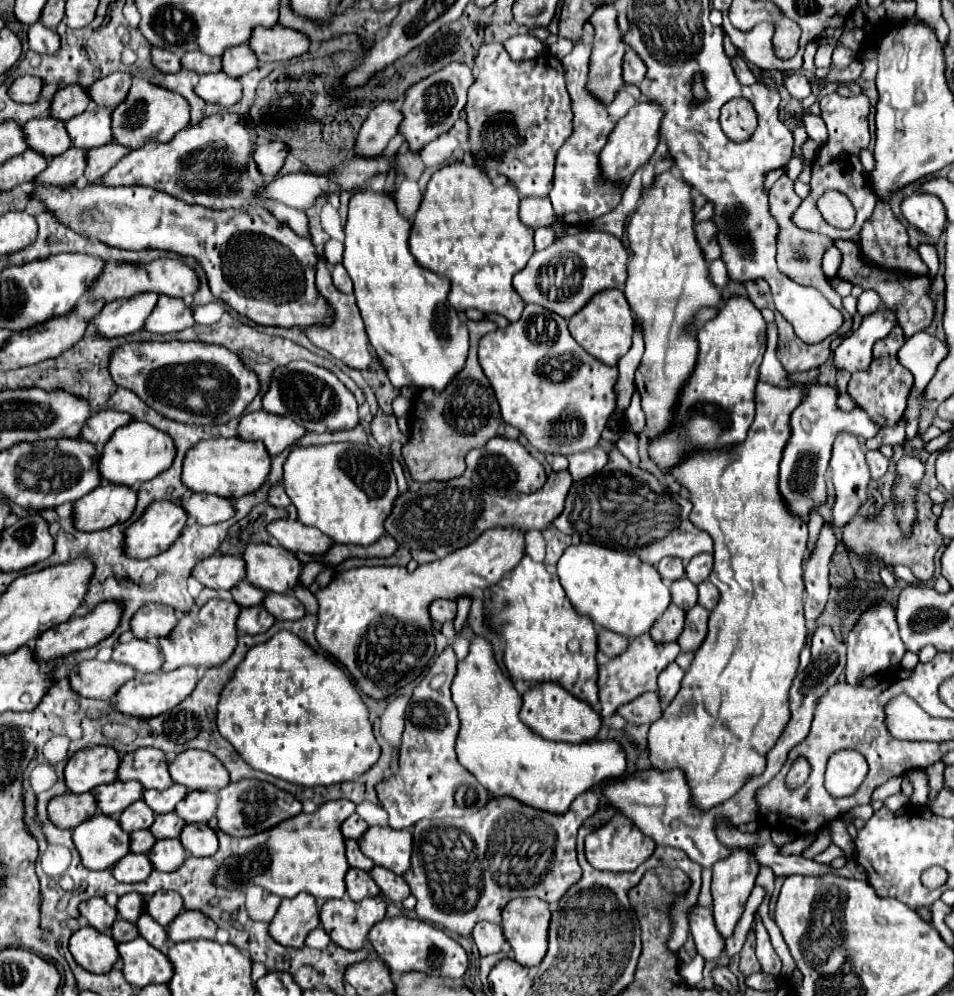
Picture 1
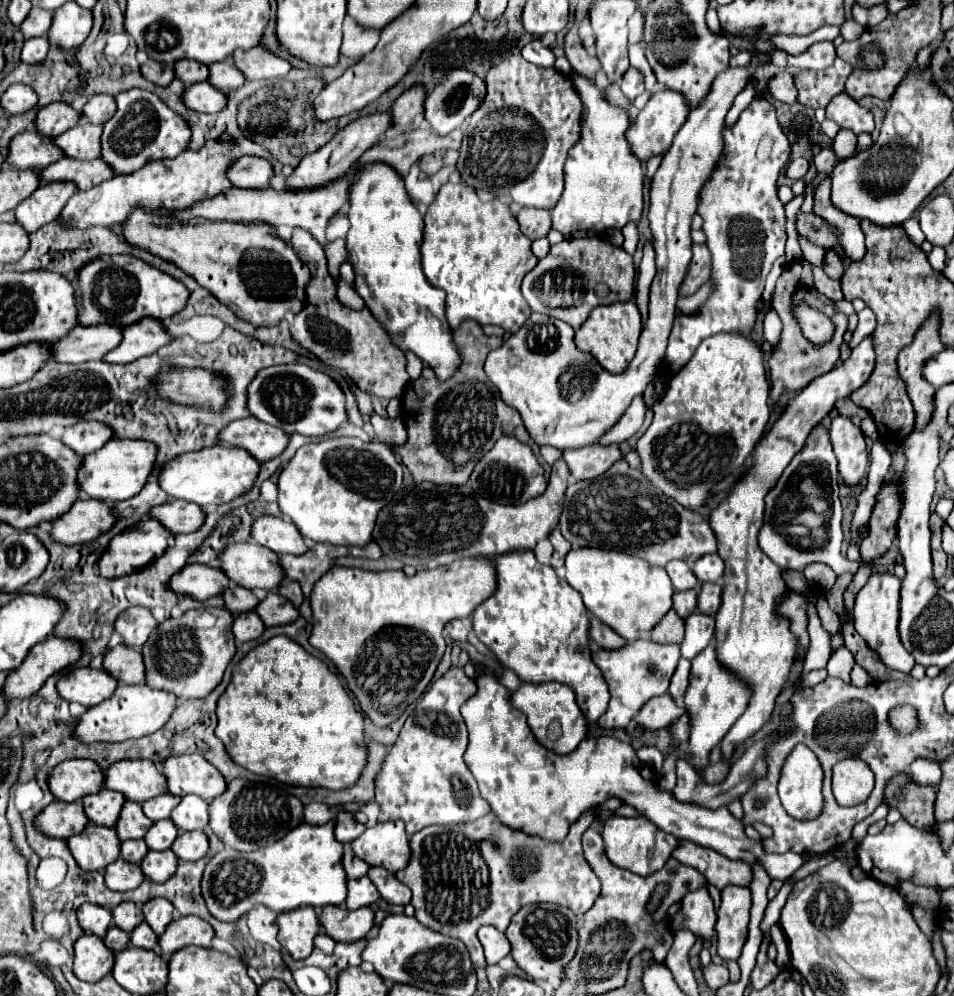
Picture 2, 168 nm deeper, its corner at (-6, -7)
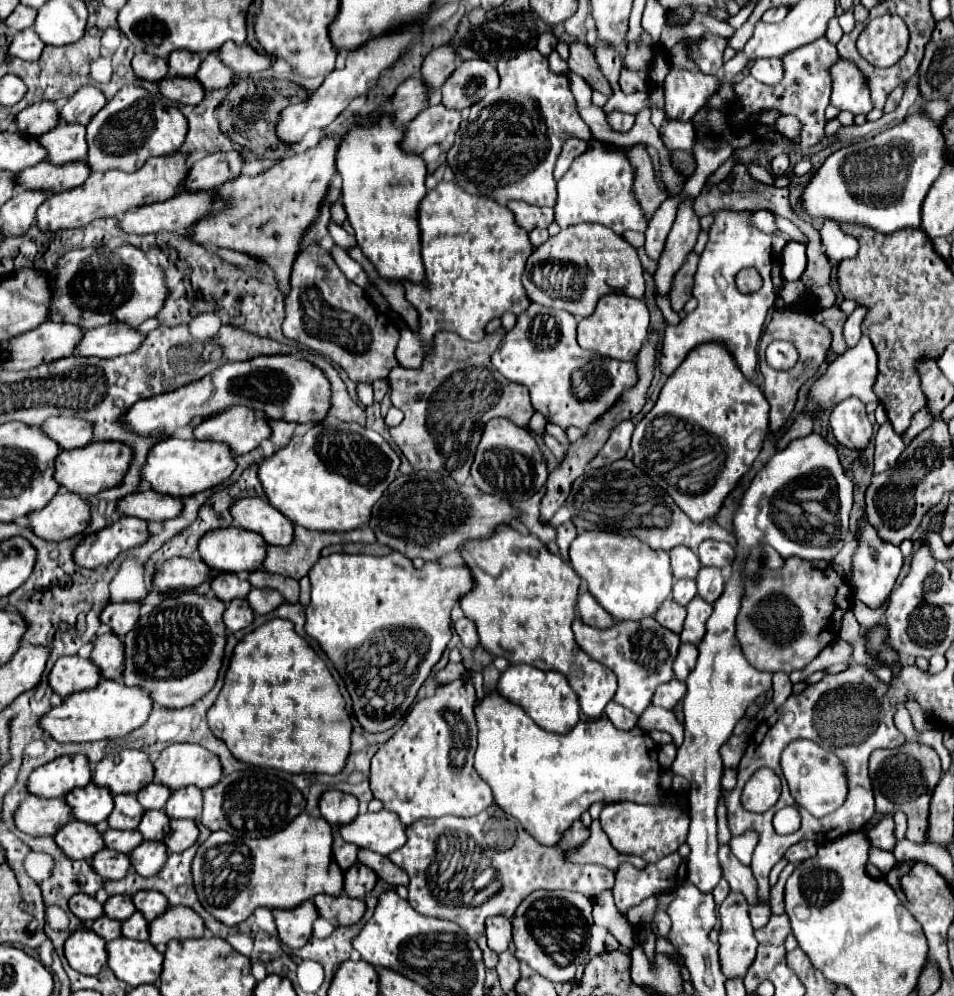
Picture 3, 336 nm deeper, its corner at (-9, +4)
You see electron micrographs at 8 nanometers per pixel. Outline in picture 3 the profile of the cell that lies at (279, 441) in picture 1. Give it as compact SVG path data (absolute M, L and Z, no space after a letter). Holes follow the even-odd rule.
M228 407L208 417L194 429L196 439L224 441L234 455L244 455L262 445L272 435L270 421L250 407Z

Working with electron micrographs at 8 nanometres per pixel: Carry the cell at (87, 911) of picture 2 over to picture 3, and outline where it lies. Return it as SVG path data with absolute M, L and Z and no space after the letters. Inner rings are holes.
M78 893L70 899L70 911L82 921L98 919L104 915L104 907L92 895L86 895L86 893Z

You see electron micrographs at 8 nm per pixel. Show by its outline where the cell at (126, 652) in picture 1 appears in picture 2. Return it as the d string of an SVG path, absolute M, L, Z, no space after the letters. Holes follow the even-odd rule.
M123 644L105 652L103 670L107 670L119 684L141 684L143 680L143 660L139 658L139 652Z

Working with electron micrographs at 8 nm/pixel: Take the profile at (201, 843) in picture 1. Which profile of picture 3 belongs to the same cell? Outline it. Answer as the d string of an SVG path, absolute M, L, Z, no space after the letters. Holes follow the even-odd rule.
M174 819L170 823L170 833L164 837L168 853L182 853L198 841L200 829L190 819Z

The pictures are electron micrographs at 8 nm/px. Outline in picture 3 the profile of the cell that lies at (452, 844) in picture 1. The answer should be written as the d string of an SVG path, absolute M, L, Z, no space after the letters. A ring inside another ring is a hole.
M490 805L488 809L484 809L482 813L478 813L478 815L474 815L474 817L450 817L450 815L446 815L446 817L440 817L440 819L420 819L420 821L416 821L416 823L412 823L412 825L408 825L406 827L406 837L408 837L408 841L406 841L406 845L402 847L402 849L398 849L398 851L394 851L392 855L390 855L390 861L394 863L394 865L398 865L398 867L402 867L406 873L408 873L408 877L410 877L410 885L408 885L408 889L410 889L410 895L408 895L408 903L418 911L418 913L422 913L422 915L430 915L430 917L440 917L440 919L448 919L448 921L454 921L454 923L458 923L476 943L478 943L478 947L482 949L482 953L484 953L484 965L486 967L496 967L496 963L498 963L498 955L494 953L494 951L490 951L488 949L488 945L486 945L486 937L484 937L484 919L486 917L490 917L490 915L504 915L504 917L512 917L514 915L514 911L516 911L516 907L522 903L522 899L526 899L532 891L536 891L536 889L562 889L562 891L578 891L578 893L582 893L582 895L586 895L588 899L594 899L596 895L600 895L602 891L608 891L608 889L612 889L614 887L614 871L612 869L608 869L608 867L604 867L604 865L594 865L594 863L586 863L586 865L572 865L570 867L570 861L568 861L568 851L570 851L570 831L566 831L566 835L562 835L562 837L568 837L566 839L566 845L560 845L560 847L548 847L548 845L542 845L542 843L538 843L534 837L530 837L524 829L522 829L522 825L516 821L516 819L512 819L510 815L506 815L498 805Z

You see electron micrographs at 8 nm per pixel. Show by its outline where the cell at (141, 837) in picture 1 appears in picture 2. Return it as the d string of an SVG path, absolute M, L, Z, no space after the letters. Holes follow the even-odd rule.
M139 840L139 842L121 842L121 858L123 860L139 864L145 854L147 854L147 846L143 844L143 840Z

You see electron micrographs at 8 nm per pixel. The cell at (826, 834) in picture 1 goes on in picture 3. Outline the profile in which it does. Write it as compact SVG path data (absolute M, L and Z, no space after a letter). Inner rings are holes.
M768 903L750 907L750 919L752 919L752 927L754 927L754 929L764 927L764 925L770 921L770 915L772 915L772 911L770 911L770 905L768 905Z

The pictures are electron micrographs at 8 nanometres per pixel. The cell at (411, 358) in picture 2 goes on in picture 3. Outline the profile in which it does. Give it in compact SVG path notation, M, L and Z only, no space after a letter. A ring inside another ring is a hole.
M440 181L436 185L436 189L428 191L428 195L422 199L420 203L420 209L418 209L418 223L420 223L420 235L422 235L422 259L424 259L424 267L426 267L426 283L428 287L408 287L408 283L404 283L404 289L406 289L406 299L418 309L418 317L420 317L420 325L418 325L418 331L412 332L409 327L403 329L403 333L400 330L400 339L396 347L396 359L402 367L420 367L423 362L426 351L429 350L429 346L433 344L433 338L436 331L440 329L448 329L448 331L454 331L458 333L460 337L468 339L468 341L480 341L484 337L484 327L490 319L496 319L496 317L502 317L506 311L514 313L514 315L520 315L522 311L526 311L526 307L530 305L530 299L526 297L526 291L522 287L522 273L524 273L524 265L526 265L526 259L528 255L534 251L530 239L528 239L528 233L522 231L516 223L514 223L514 215L510 215L510 209L506 207L500 207L494 199L484 199L484 197L476 197L476 195L468 195L464 189L460 189L454 181Z

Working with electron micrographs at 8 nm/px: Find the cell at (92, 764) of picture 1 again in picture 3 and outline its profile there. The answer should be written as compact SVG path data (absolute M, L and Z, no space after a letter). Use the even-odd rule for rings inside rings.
M84 755L58 757L38 769L28 779L28 791L38 797L64 797L74 787L84 787L92 781L90 763Z

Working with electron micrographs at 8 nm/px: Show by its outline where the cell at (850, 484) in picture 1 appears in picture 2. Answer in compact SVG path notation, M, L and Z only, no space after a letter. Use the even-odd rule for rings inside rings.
M837 416L829 428L833 452L839 460L839 472L849 486L859 484L869 466L869 452L863 432L845 416Z

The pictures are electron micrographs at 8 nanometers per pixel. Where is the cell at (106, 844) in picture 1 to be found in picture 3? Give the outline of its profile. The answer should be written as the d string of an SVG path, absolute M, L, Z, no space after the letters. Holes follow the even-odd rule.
M70 821L66 827L62 827L54 841L58 847L70 857L70 859L90 859L90 855L96 855L96 851L104 849L102 843L102 831L92 823L78 823Z

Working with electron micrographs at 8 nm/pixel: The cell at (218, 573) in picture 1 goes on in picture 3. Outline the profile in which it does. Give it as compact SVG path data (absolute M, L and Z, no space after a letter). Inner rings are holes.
M174 557L164 563L164 567L154 575L152 583L160 591L176 591L176 589L194 589L204 581L214 579L216 571L202 563L202 559L184 559Z

